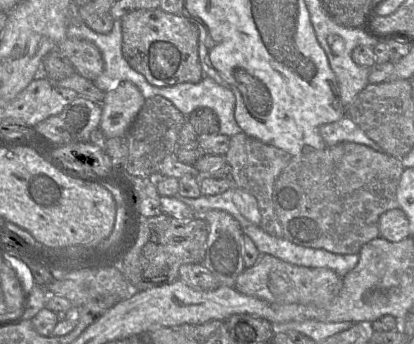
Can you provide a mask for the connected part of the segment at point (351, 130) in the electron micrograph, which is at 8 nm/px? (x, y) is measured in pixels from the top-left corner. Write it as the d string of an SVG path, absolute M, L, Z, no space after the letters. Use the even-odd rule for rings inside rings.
M348 116L338 121L323 124L319 133L326 146L334 146L342 142L354 142L381 152L381 147L371 140Z

